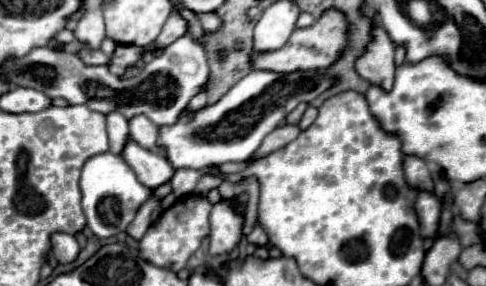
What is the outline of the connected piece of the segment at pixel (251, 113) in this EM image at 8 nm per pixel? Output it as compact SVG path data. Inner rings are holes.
M252 69L214 105L206 105L198 111L184 109L174 125L160 127L158 147L164 149L166 159L174 169L206 169L228 161L248 161L260 147L262 139L278 127L298 103L310 103L330 85L332 81L328 81L320 71L274 73Z

